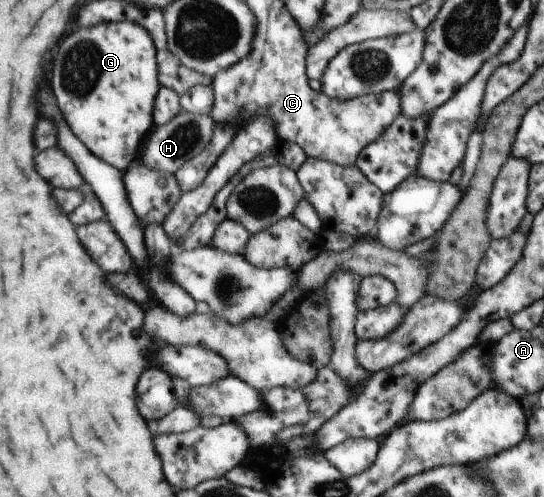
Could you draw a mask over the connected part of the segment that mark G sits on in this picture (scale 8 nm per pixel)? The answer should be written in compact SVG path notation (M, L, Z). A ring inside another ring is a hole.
M103 22L93 30L81 28L59 44L51 76L59 106L91 153L119 171L138 163L145 141L157 126L155 100L162 90L158 69L154 38L138 23Z

